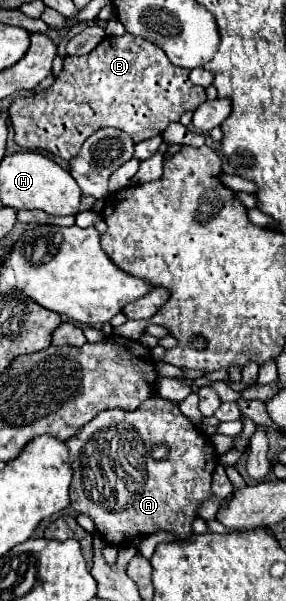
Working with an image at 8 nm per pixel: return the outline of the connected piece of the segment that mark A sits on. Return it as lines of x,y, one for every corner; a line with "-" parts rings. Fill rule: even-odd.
150,397
134,411
102,411
72,439
68,439
68,447
74,469
70,483
70,505
76,513
88,515
96,523
96,531
108,545
130,545
136,537
158,531
172,531
178,535
178,539
192,535
196,509
212,495
210,485
218,465
218,455
212,441
180,413
178,403
162,397

